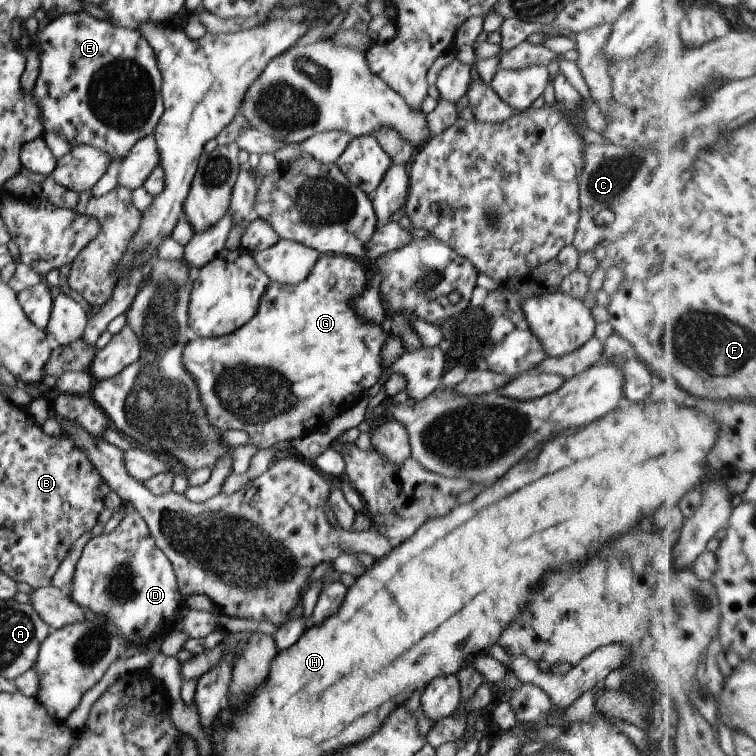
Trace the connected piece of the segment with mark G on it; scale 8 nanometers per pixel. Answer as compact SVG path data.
M321 254L308 278L297 285L285 285L271 281L261 298L258 312L254 315L254 318L251 318L236 332L223 337L198 338L197 340L187 341L181 358L182 368L192 375L197 382L199 394L202 394L200 398L206 412L208 412L209 421L221 431L245 430L250 434L251 441L249 443L256 444L259 450L262 450L274 446L277 442L293 441L317 431L319 427L327 426L335 416L343 413L344 410L358 404L364 393L367 393L376 382L382 382L389 374L388 368L383 365L381 350L391 333L385 330L380 323L365 323L351 307L351 299L361 295L367 289L369 280L370 277L364 262L339 254Z

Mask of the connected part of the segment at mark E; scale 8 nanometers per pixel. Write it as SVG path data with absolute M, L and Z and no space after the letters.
M80 11L79 13L64 13L57 17L47 19L46 24L47 25L38 29L35 33L35 45L39 50L39 73L32 90L36 104L41 112L43 122L42 135L46 133L56 133L58 136L67 139L71 148L76 145L93 146L98 150L103 150L112 158L112 161L119 157L122 162L138 140L155 133L155 126L158 124L164 110L161 95L162 73L160 72L158 61L152 47L138 30L128 27L117 27L108 21L96 19L85 11Z

